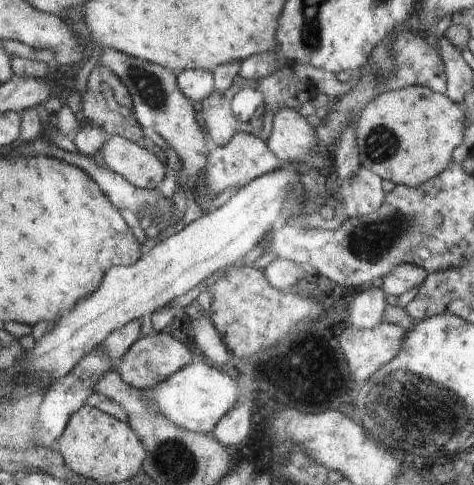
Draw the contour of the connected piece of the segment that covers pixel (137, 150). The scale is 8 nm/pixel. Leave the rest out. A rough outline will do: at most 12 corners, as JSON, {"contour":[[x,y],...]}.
{"contour":[[107,136],[105,166],[156,190],[167,164],[141,144]]}

